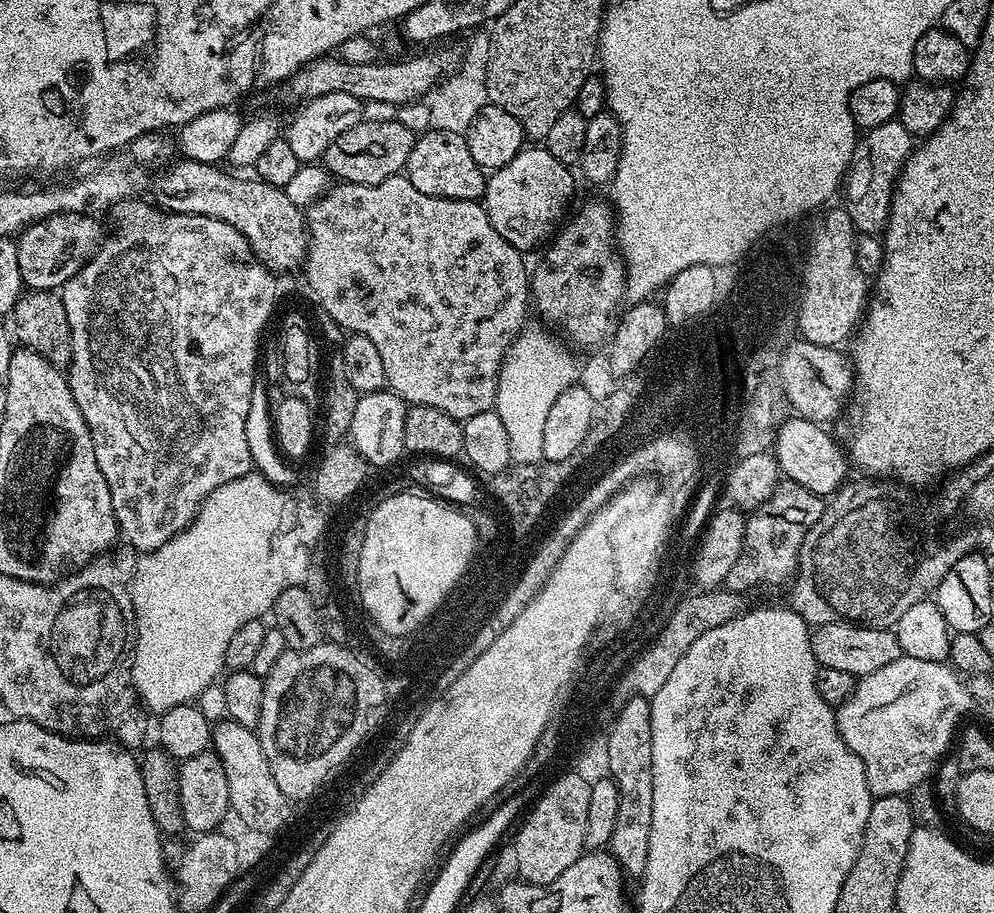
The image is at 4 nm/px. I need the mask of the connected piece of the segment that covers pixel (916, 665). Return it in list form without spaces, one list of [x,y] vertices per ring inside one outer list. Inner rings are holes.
[[[901,654],[894,662],[890,662],[890,666],[882,666],[882,670],[874,670],[874,674],[861,676],[855,681],[853,692],[835,709],[836,725],[842,734],[842,742],[846,742],[846,746],[850,746],[850,750],[854,750],[854,754],[858,754],[858,758],[862,758],[862,766],[866,766],[866,782],[870,786],[873,797],[904,796],[911,792],[914,786],[923,784],[929,779],[928,775],[931,774],[932,767],[939,762],[940,755],[948,748],[948,743],[951,740],[953,743],[954,737],[957,735],[956,723],[959,722],[960,716],[966,715],[968,708],[971,709],[972,707],[972,693],[968,691],[967,683],[947,663],[930,662],[922,658]]]

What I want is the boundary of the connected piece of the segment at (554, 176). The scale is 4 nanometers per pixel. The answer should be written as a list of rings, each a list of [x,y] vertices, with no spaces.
[[[543,146],[522,148],[506,166],[495,169],[485,181],[482,203],[494,230],[521,252],[539,249],[540,238],[550,230],[552,222],[567,211],[565,208],[574,194],[571,172]]]

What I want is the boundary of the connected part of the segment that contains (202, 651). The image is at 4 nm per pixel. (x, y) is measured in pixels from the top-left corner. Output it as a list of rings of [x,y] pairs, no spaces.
[[[260,474],[234,478],[234,482],[226,482],[226,486],[218,486],[218,490],[214,490],[208,495],[199,514],[187,530],[179,532],[166,546],[141,555],[137,559],[136,573],[132,579],[132,605],[136,615],[132,682],[141,705],[149,713],[159,714],[179,704],[191,704],[196,697],[202,694],[202,690],[206,690],[206,686],[217,683],[218,677],[225,671],[224,659],[230,638],[234,638],[234,634],[242,626],[246,626],[246,622],[261,619],[265,615],[263,612],[271,613],[273,611],[276,600],[280,596],[279,589],[283,585],[283,580],[290,582],[300,580],[302,566],[308,564],[309,538],[312,529],[311,523],[306,521],[305,513],[301,511],[301,508],[302,505],[298,503],[297,499],[287,500],[281,492],[274,490],[274,486],[265,484],[265,479]]]

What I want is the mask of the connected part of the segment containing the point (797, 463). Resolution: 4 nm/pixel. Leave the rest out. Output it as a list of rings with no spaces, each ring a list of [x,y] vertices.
[[[792,414],[777,430],[774,443],[776,464],[783,479],[793,480],[798,486],[806,486],[806,490],[821,498],[831,497],[845,483],[844,475],[850,469],[845,449],[828,430],[825,425],[807,420],[805,416]]]

